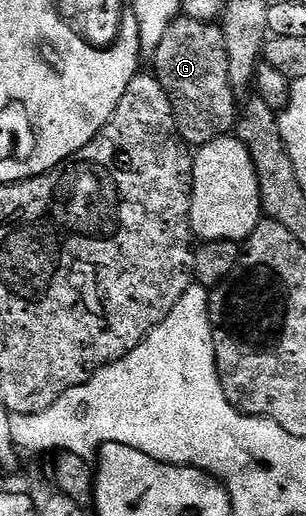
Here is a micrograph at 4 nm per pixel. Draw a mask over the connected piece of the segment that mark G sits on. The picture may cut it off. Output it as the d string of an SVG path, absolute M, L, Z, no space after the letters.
M182 16L169 24L169 32L161 40L153 59L153 73L159 79L169 104L173 104L179 135L192 147L198 148L213 140L230 135L237 121L237 99L229 84L229 52L225 48L225 36L218 25Z

